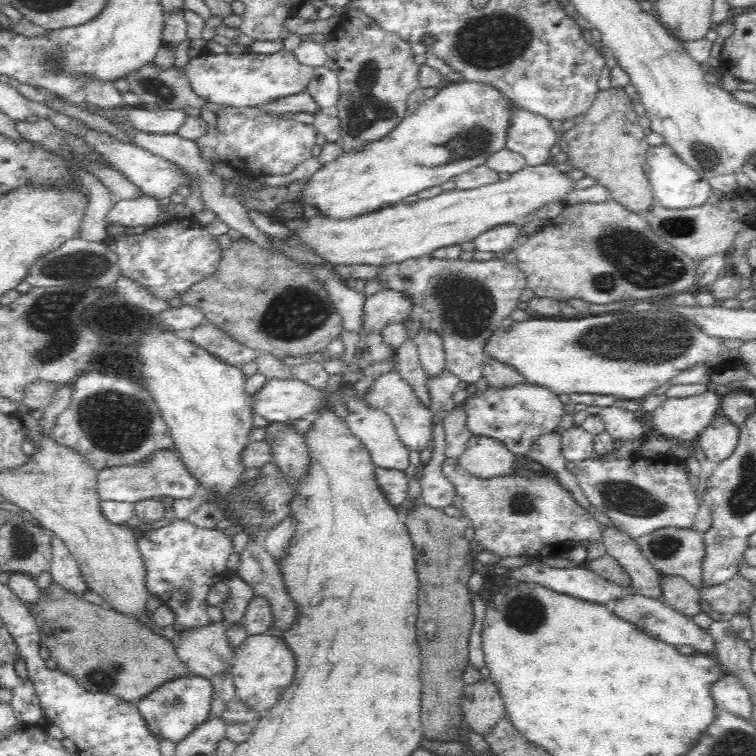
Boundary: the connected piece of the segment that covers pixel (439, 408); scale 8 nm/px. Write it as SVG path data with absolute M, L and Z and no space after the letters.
M448 370L440 372L434 378L428 378L426 385L428 385L431 402L429 409L433 414L436 414L436 412L450 412L459 405L459 382L460 380Z

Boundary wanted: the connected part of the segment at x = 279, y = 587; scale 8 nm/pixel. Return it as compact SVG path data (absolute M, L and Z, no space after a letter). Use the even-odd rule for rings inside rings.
M250 540L242 548L236 573L242 578L243 582L246 582L252 588L254 597L262 597L268 601L273 616L273 625L281 631L289 629L296 620L297 608L290 595L288 595L288 591L286 591L281 572L276 565L276 559L270 556L263 545L263 541Z

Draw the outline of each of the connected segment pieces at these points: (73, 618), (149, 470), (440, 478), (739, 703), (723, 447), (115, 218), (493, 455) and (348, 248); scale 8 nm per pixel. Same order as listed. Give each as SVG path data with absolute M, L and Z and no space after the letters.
M56 583L48 590L40 590L38 602L26 604L36 621L41 643L46 646L49 657L57 662L57 669L71 676L80 686L90 691L113 694L129 703L137 703L170 679L190 675L177 655L175 641L172 643L161 634L156 634L141 622L128 618L112 608L92 604L79 594L66 591Z
M158 450L148 462L136 466L108 466L97 474L97 493L101 501L131 502L134 505L163 496L180 500L190 498L198 490L198 481L185 467L178 452L172 450Z
M443 419L432 427L432 458L421 466L422 475L420 502L443 509L456 500L456 488L442 473L442 463L446 460L446 440L444 440Z
M725 672L711 686L717 713L730 712L736 716L750 720L752 701L747 688L736 675Z
M717 410L710 424L702 431L697 445L702 451L701 458L722 462L730 458L730 454L736 450L740 429L732 419L724 415L724 411Z
M142 195L133 199L122 199L114 203L114 206L106 215L106 224L120 225L124 227L150 226L157 221L162 210L163 203L157 198Z
M472 435L459 464L478 478L494 478L508 475L516 466L515 457L498 439Z
M549 162L548 164L540 165L540 166L528 166L526 165L522 170L511 174L508 179L501 180L498 182L494 182L494 184L489 184L486 186L481 186L480 188L473 188L470 190L456 190L451 189L449 191L442 191L438 196L433 196L432 198L418 199L414 203L406 203L400 202L398 204L383 208L382 210L378 210L376 212L370 214L364 214L360 217L350 218L350 219L332 219L328 217L310 217L307 219L307 225L305 227L290 230L290 236L296 236L299 239L299 242L303 244L307 244L313 250L315 250L316 255L322 257L328 263L332 263L337 266L354 266L357 264L367 264L370 266L383 266L388 264L398 264L400 262L404 262L410 259L420 258L426 255L430 255L432 251L438 250L438 248L442 248L445 246L454 246L454 244L462 244L462 242L472 242L476 237L480 236L486 230L490 230L490 228L494 228L494 226L502 226L502 224L515 224L519 219L528 216L528 214L532 214L532 212L537 212L539 208L542 206L546 206L546 204L550 204L550 202L561 202L572 192L572 190L576 190L576 185L574 185L574 180L570 178L570 176L566 175L563 172L563 169L558 166L554 162Z

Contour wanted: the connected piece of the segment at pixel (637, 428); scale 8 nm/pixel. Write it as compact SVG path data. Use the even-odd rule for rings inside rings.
M616 406L604 408L598 414L605 422L605 431L614 440L621 440L622 444L629 440L640 440L643 437L644 429L638 416L638 412L628 412Z

